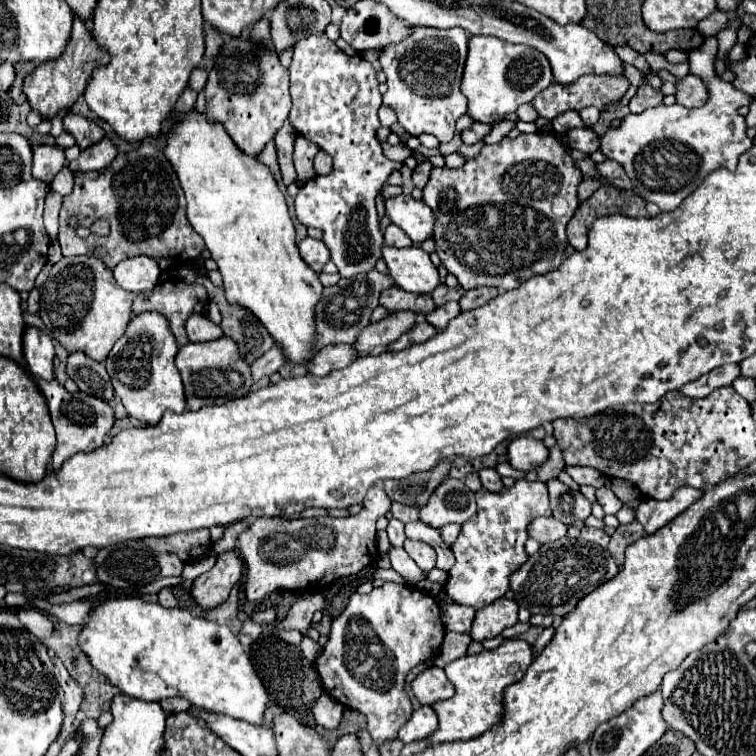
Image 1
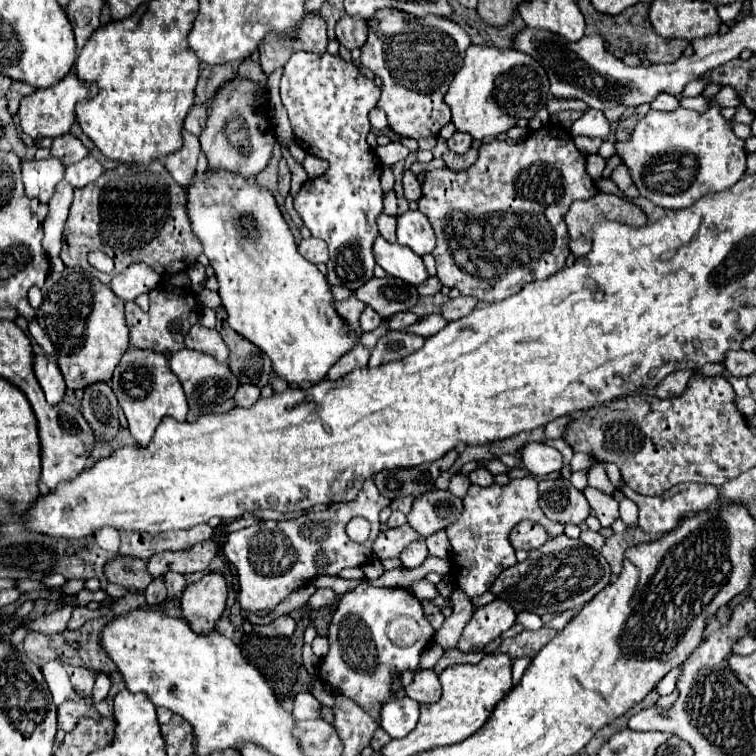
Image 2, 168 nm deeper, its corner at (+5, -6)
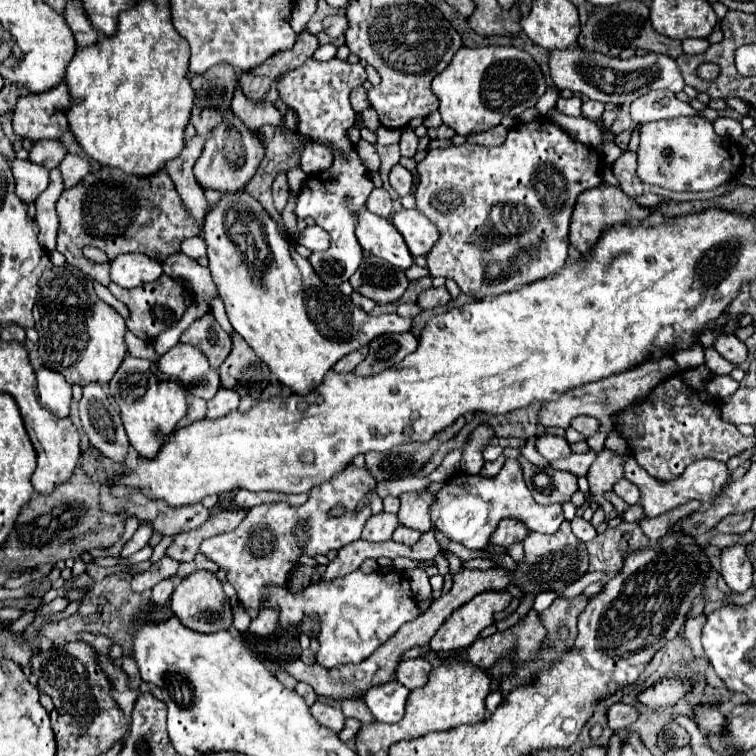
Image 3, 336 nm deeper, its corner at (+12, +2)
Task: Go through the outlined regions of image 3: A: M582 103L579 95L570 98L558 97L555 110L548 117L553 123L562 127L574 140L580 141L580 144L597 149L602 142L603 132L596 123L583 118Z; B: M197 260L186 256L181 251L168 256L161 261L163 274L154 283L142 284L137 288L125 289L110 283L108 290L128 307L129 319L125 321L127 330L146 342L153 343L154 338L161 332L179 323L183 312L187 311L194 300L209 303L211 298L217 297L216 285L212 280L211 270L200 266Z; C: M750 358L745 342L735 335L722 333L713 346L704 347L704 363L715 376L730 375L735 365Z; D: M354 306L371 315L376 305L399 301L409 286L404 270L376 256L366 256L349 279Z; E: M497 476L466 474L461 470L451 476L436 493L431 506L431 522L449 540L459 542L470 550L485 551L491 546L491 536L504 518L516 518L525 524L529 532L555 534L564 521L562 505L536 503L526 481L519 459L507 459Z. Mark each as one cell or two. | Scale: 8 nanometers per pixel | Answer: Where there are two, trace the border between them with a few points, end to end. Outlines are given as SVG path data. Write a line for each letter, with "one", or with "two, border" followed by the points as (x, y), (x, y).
A: two, border (555, 109), (558, 108), (566, 115), (582, 117)
B: two, border (163, 273), (178, 278), (187, 287), (194, 299)
C: two, border (712, 347), (723, 357), (733, 366)
D: two, border (353, 292), (356, 291), (365, 295), (377, 304)
E: one

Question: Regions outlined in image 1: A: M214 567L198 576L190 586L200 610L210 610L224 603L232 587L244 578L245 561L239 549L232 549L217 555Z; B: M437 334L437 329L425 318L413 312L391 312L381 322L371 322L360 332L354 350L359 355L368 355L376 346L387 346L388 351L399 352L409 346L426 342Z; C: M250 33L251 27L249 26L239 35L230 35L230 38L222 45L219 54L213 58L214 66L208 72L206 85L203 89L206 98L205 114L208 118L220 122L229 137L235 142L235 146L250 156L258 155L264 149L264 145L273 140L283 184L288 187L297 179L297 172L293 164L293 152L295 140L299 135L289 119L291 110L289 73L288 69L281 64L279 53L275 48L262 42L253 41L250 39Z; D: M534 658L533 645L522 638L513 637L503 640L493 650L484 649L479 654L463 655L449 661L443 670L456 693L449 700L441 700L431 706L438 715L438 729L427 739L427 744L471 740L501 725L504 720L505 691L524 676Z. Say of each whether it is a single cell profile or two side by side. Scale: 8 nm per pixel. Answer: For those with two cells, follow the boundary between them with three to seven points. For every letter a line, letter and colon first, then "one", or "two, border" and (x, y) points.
A: one
B: two, border (418, 319), (411, 328), (387, 346)
C: two, border (288, 119), (277, 130), (273, 139)
D: one

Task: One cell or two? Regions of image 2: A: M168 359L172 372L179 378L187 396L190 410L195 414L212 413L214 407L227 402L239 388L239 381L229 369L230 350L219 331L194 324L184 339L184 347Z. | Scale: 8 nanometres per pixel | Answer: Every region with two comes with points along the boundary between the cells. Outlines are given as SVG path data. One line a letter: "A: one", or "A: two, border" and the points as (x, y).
A: two, border (184, 347), (203, 351), (212, 355), (220, 362), (227, 364)

